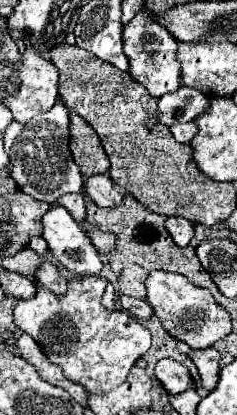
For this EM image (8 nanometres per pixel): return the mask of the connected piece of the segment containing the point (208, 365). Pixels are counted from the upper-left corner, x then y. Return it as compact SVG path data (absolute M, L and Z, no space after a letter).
M177 341L177 351L187 355L199 369L199 375L201 375L201 381L203 381L203 387L213 391L215 385L217 385L217 375L219 375L219 353L209 347L209 349L201 349L201 351L195 351L191 347L187 347L185 343Z

